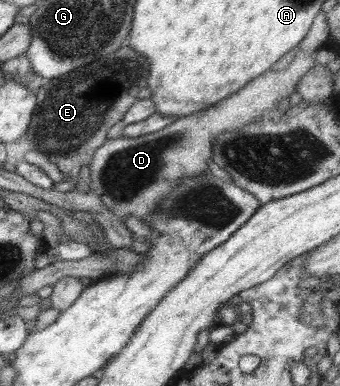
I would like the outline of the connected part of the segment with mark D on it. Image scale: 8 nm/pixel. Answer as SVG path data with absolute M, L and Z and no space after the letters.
M297 50L288 66L272 72L268 69L253 77L236 93L228 95L216 105L208 107L203 115L190 114L180 117L174 123L140 137L116 137L106 139L100 148L94 151L89 163L89 189L98 194L100 201L124 221L128 215L134 215L139 221L149 214L155 205L173 188L180 178L197 176L210 171L208 162L212 159L211 141L224 133L240 129L242 125L260 119L266 109L276 109L282 99L296 91L299 77L315 64L314 53Z

